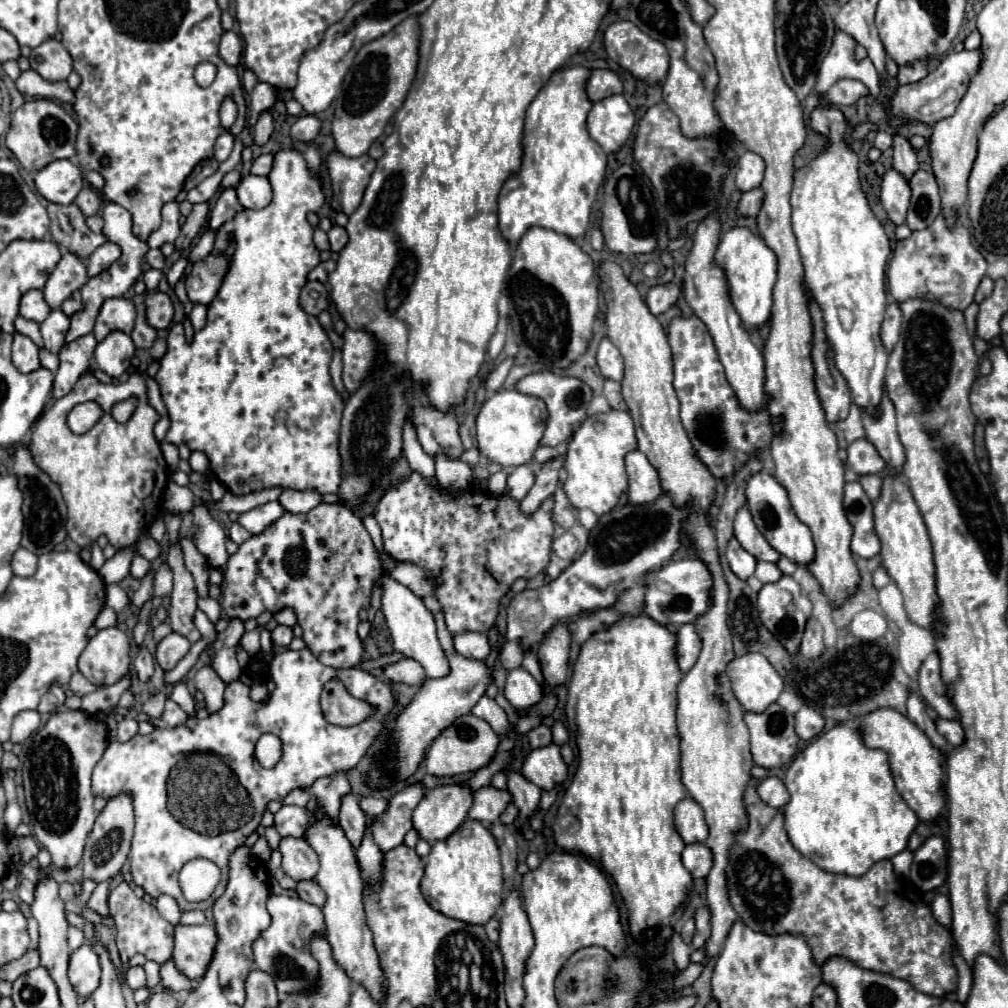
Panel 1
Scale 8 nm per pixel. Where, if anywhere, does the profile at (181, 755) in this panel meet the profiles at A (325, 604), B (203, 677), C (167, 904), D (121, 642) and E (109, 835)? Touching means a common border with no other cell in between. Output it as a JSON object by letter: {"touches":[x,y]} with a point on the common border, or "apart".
{"A":{"touches":[327,664]},"B":{"touches":[223,701]},"C":{"touches":[173,897]},"D":"apart","E":{"touches":[133,817]}}

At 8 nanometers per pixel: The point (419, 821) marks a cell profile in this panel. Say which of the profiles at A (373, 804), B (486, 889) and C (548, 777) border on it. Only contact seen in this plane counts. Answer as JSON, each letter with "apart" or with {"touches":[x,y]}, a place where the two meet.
{"A":"apart","B":{"touches":[450,835]},"C":"apart"}

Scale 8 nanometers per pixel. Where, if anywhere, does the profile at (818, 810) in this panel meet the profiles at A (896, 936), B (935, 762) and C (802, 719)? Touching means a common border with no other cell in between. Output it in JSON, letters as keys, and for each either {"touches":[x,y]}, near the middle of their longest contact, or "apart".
{"A":{"touches":[817,864]},"B":{"touches":[890,772]},"C":{"touches":[813,738]}}

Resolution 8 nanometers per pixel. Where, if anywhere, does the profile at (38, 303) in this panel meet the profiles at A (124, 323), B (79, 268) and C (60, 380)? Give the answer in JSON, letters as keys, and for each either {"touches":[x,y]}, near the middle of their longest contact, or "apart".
{"A":"apart","B":{"touches":[45,300]},"C":"apart"}

